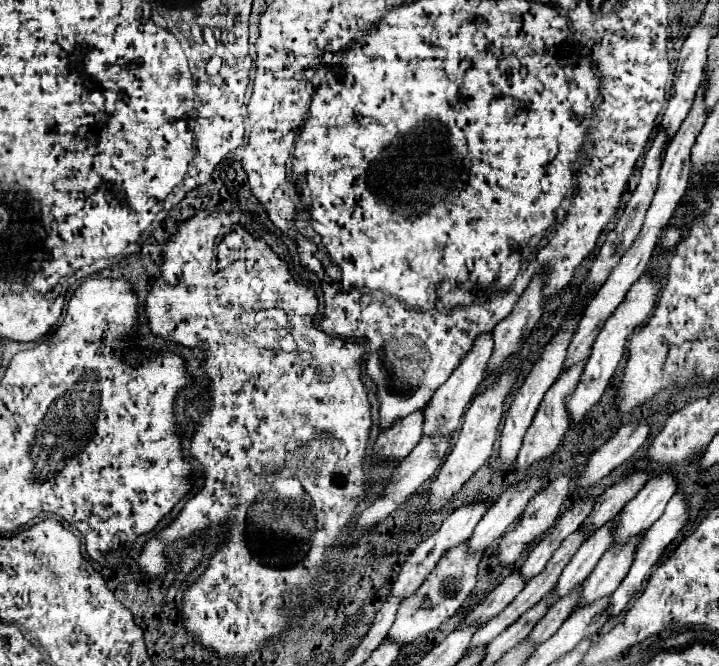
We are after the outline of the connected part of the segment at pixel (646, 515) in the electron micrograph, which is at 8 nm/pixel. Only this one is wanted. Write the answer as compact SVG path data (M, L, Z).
M660 472L622 508L620 522L614 532L614 542L624 542L644 530L648 530L664 512L668 500L676 494L678 480L668 472Z

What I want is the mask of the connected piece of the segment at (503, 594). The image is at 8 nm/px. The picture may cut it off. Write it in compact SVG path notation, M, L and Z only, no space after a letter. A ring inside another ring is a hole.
M514 570L512 574L508 574L464 620L464 624L472 624L474 620L482 620L482 622L488 622L488 618L496 616L502 608L506 608L512 598L524 588L524 580L518 576L520 570Z

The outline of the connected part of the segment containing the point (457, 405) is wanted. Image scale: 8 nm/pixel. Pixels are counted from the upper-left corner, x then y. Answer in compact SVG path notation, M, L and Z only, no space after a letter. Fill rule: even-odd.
M492 334L488 336L480 336L480 340L476 340L476 348L472 348L472 352L468 352L468 356L464 356L464 360L460 362L460 368L456 368L456 372L452 372L452 376L436 390L436 394L432 396L432 400L428 402L428 406L424 408L424 436L452 436L458 426L460 420L478 388L478 384L484 378L484 368L488 364L488 358L492 356Z

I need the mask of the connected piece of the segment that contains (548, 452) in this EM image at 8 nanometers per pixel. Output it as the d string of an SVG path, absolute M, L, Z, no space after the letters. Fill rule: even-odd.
M580 360L578 364L566 368L560 374L560 378L550 386L550 390L546 392L544 400L540 402L540 406L538 406L538 410L534 414L534 420L532 420L528 432L524 436L524 442L522 442L522 448L520 448L520 454L516 458L516 466L514 466L516 474L524 474L534 462L544 460L544 458L548 458L548 456L552 456L556 452L558 444L562 442L562 438L564 438L564 434L566 434L566 430L570 426L570 414L568 414L568 408L566 408L566 398L576 390L576 386L580 382L580 374L584 372L584 364L586 364L586 360Z

